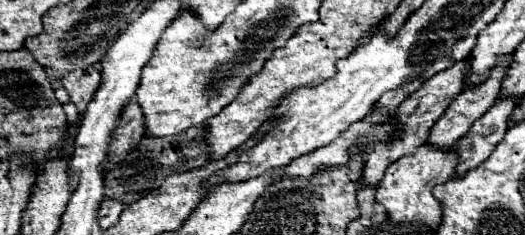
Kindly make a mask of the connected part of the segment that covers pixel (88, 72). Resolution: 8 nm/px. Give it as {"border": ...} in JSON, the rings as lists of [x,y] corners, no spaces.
{"border":[[[93,66],[73,70],[63,76],[63,86],[69,92],[69,96],[75,102],[79,112],[91,102],[91,96],[95,92],[97,84],[99,84],[99,72]]]}

